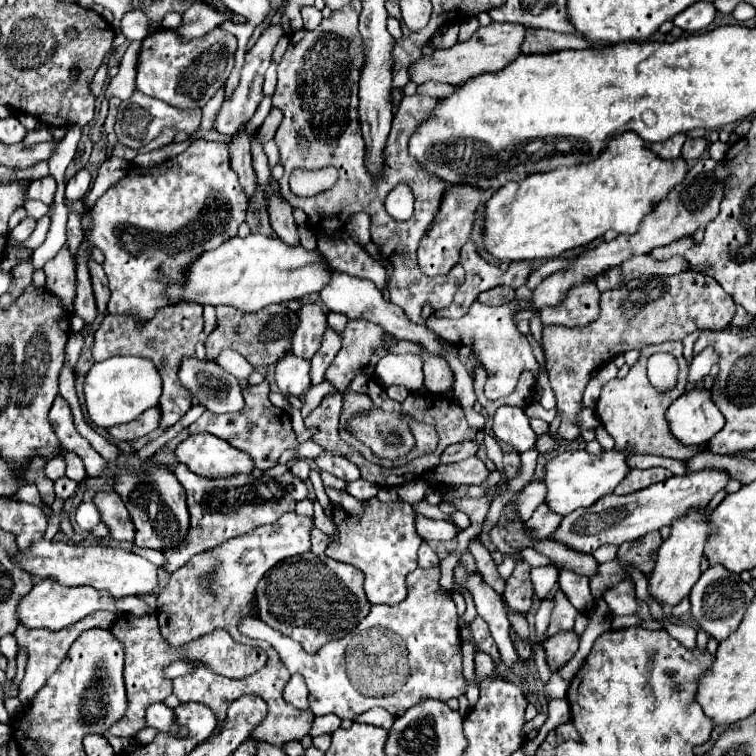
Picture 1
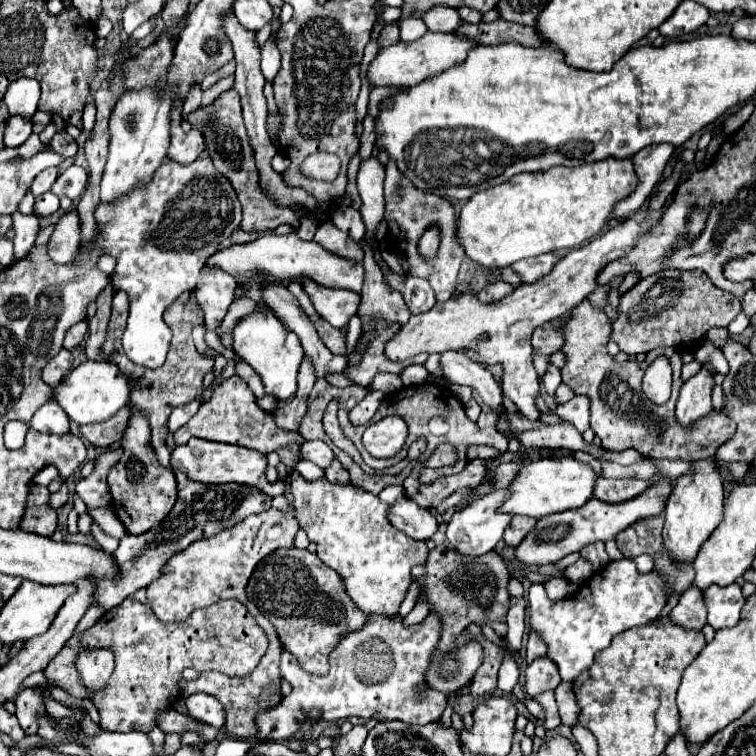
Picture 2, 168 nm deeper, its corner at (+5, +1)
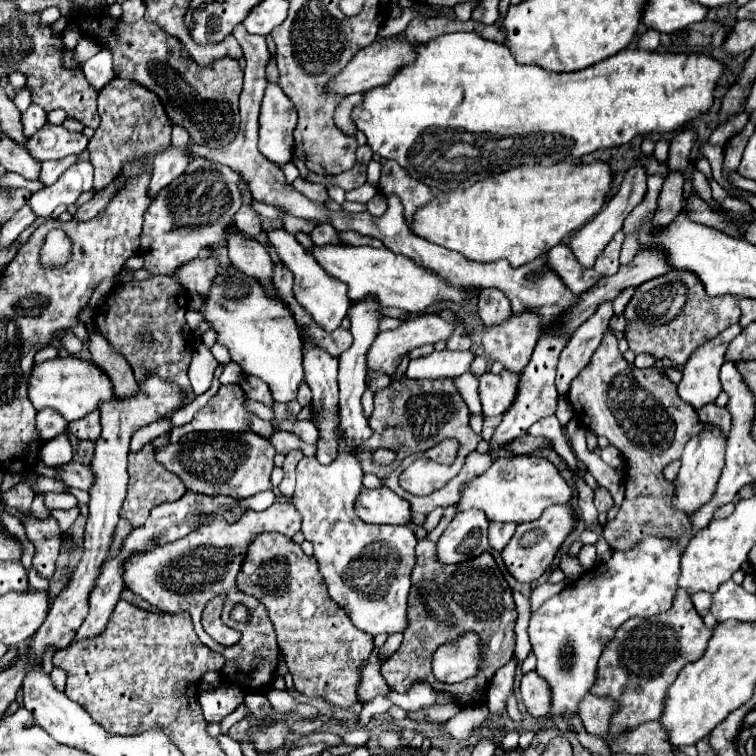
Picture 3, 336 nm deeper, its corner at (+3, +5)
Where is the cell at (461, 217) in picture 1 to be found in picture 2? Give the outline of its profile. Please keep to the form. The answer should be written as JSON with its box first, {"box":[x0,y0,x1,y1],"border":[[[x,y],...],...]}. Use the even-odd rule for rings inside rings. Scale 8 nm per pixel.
{"box":[420,228,440,258],"border":[[[436,228],[426,230],[424,236],[422,236],[422,240],[420,240],[420,254],[424,258],[434,258],[436,252],[438,252],[438,240],[440,240],[440,236],[438,236]]]}

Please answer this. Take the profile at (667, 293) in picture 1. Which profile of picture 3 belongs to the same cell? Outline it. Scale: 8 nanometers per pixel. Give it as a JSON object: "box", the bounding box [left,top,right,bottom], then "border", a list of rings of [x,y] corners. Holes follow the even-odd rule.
{"box":[626,270,740,366],"border":[[[670,270],[664,276],[648,280],[636,288],[626,310],[626,340],[634,354],[648,352],[654,358],[668,358],[678,366],[688,362],[688,356],[718,336],[724,328],[740,320],[740,306],[736,296],[706,296],[704,284],[692,276],[692,272]]]}

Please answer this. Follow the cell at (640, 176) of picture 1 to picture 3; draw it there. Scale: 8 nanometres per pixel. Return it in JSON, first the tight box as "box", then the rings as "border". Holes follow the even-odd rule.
{"box":[414,160,614,268],"border":[[[596,160],[590,164],[576,162],[556,162],[550,166],[516,166],[502,174],[490,176],[486,180],[476,182],[466,190],[450,190],[438,194],[432,202],[422,206],[414,218],[414,232],[438,246],[448,250],[456,250],[464,254],[468,260],[476,262],[494,262],[506,258],[510,266],[518,268],[526,262],[548,252],[552,246],[564,242],[564,238],[572,236],[572,232],[580,230],[588,224],[602,208],[604,200],[610,194],[614,184],[614,172],[610,164]]]}

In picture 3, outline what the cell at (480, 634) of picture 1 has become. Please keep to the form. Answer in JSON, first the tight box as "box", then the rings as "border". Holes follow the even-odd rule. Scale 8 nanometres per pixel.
{"box":[432,632,480,684],"border":[[[464,632],[464,636],[458,636],[434,652],[432,670],[436,680],[454,684],[476,676],[480,664],[480,636],[476,636],[476,632]]]}

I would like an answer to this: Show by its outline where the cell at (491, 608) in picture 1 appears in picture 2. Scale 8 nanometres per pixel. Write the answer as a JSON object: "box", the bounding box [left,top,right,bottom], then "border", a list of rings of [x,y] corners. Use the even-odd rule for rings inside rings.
{"box":[498,656,518,694],"border":[[[506,656],[504,664],[502,664],[500,672],[498,672],[498,688],[504,694],[510,694],[516,684],[518,684],[518,664],[510,656]]]}

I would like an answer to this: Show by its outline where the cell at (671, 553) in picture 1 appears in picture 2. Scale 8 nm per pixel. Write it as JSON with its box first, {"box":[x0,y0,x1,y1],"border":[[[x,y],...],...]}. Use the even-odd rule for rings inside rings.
{"box":[664,460,724,560],"border":[[[696,460],[688,474],[678,476],[672,482],[672,494],[666,504],[666,524],[664,524],[664,544],[666,550],[674,556],[674,560],[694,560],[702,540],[714,532],[714,528],[722,522],[724,508],[724,488],[722,478],[712,460]]]}

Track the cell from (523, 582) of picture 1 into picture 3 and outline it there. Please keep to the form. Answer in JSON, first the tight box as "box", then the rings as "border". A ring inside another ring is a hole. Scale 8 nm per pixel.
{"box":[488,656,518,714],"border":[[[512,656],[512,660],[506,666],[496,670],[496,674],[488,686],[488,708],[492,714],[502,714],[506,710],[506,698],[512,690],[516,668],[518,668],[518,660],[516,660],[516,656]]]}

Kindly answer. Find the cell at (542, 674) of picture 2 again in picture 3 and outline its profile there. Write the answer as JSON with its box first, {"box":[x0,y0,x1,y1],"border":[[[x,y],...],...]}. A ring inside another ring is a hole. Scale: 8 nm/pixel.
{"box":[520,672,552,716],"border":[[[528,672],[524,674],[520,688],[526,710],[532,716],[546,716],[552,704],[552,688],[548,688],[548,682],[542,676],[536,676],[536,672]]]}

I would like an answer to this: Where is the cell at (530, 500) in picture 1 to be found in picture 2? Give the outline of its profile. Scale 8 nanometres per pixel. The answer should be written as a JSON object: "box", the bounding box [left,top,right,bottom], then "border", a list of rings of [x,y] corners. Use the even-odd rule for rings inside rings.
{"box":[446,490,512,556],"border":[[[496,490],[476,502],[472,502],[470,506],[466,506],[464,510],[456,512],[448,524],[448,530],[446,530],[446,536],[448,536],[448,542],[450,546],[462,554],[462,556],[482,556],[490,550],[494,550],[494,546],[502,540],[502,532],[506,530],[506,524],[510,522],[512,516],[502,516],[500,512],[496,512],[496,506],[502,502],[502,496],[506,496],[506,490]],[[454,518],[462,518],[462,526],[456,526],[454,524]]]}

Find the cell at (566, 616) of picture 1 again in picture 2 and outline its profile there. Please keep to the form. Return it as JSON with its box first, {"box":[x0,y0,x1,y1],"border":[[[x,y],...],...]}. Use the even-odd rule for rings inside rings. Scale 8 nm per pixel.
{"box":[526,632,546,664],"border":[[[530,632],[528,644],[526,644],[526,662],[532,664],[540,656],[546,656],[546,644],[542,642],[540,636],[536,636],[534,632]]]}

